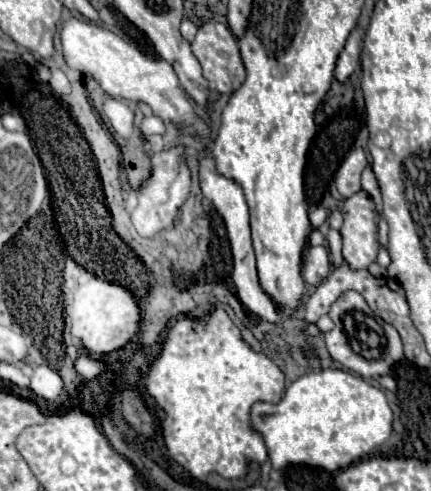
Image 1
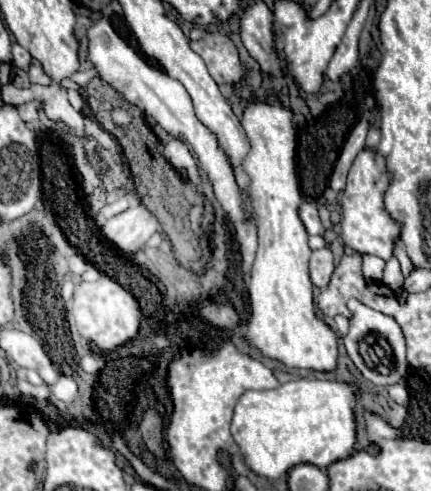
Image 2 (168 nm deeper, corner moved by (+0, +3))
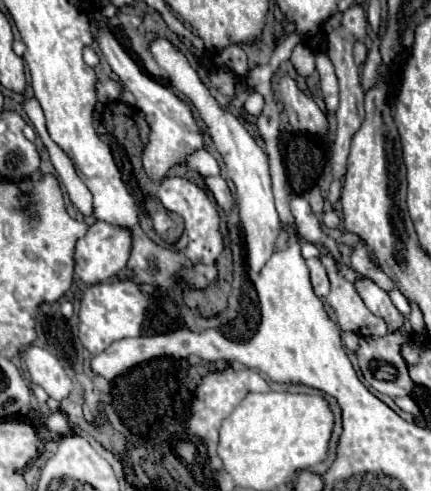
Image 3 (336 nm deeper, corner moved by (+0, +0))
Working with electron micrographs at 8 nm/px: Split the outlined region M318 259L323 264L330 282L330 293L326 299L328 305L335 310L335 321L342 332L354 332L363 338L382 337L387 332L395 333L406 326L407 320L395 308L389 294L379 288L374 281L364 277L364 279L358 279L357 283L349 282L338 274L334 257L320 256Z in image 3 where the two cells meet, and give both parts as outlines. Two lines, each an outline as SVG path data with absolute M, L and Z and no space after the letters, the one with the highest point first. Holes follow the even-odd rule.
M320 256L318 259L326 270L330 282L330 293L326 299L336 314L336 323L342 332L354 332L363 338L385 336L388 327L385 319L373 315L352 282L338 274L334 257Z
M364 277L364 279L358 279L358 282L354 283L354 285L369 311L378 318L385 319L388 333L398 332L402 327L406 326L407 320L395 308L389 294L379 288L374 281Z

